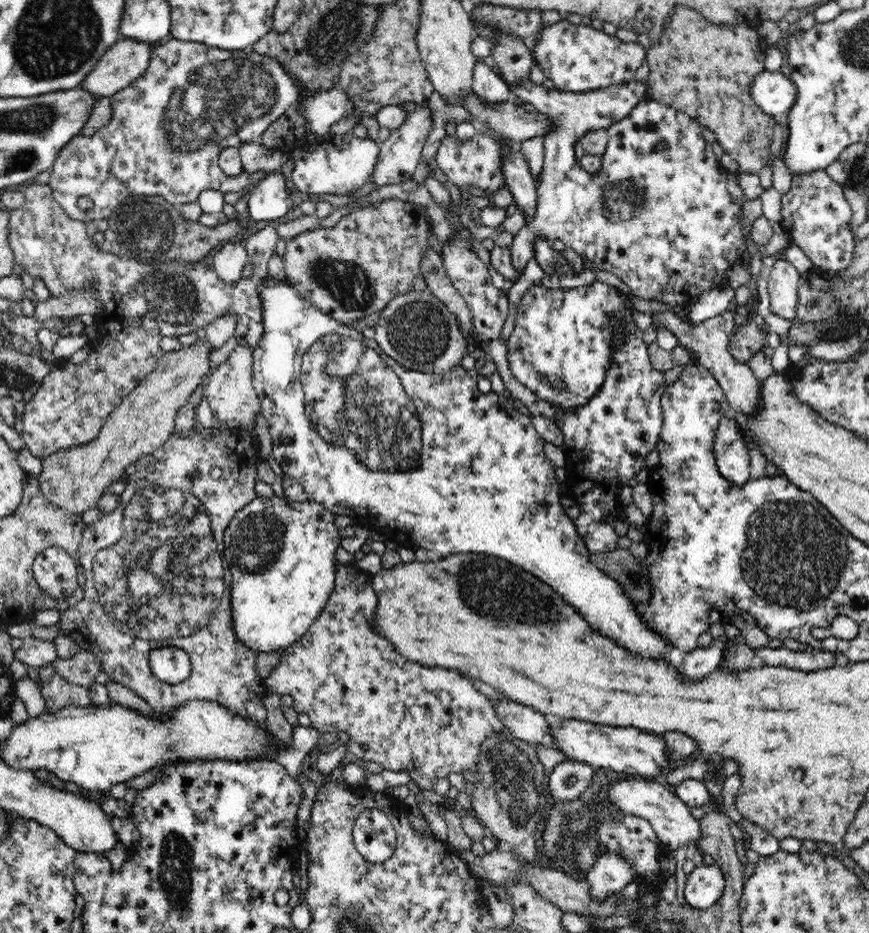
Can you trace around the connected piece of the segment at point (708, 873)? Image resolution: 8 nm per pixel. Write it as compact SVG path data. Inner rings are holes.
M716 863L696 867L687 877L684 900L693 909L710 909L723 896L727 885L727 876L724 876L723 868Z

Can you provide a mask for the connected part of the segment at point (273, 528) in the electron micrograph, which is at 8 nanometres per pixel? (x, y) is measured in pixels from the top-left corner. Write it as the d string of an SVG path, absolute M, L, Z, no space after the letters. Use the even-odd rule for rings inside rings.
M273 495L271 498L257 496L229 522L222 557L232 577L229 624L240 644L252 652L282 651L304 636L321 615L335 586L336 548L342 541L342 530L336 526L334 516L316 501L296 502Z

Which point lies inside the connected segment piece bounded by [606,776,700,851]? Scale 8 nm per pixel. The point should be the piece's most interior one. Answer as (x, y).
(675, 824)

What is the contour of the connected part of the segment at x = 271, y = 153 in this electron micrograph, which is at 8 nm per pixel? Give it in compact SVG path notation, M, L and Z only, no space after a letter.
M256 141L240 145L239 155L245 170L249 173L258 172L258 170L274 171L280 169L288 157L284 153L276 149L266 148Z

